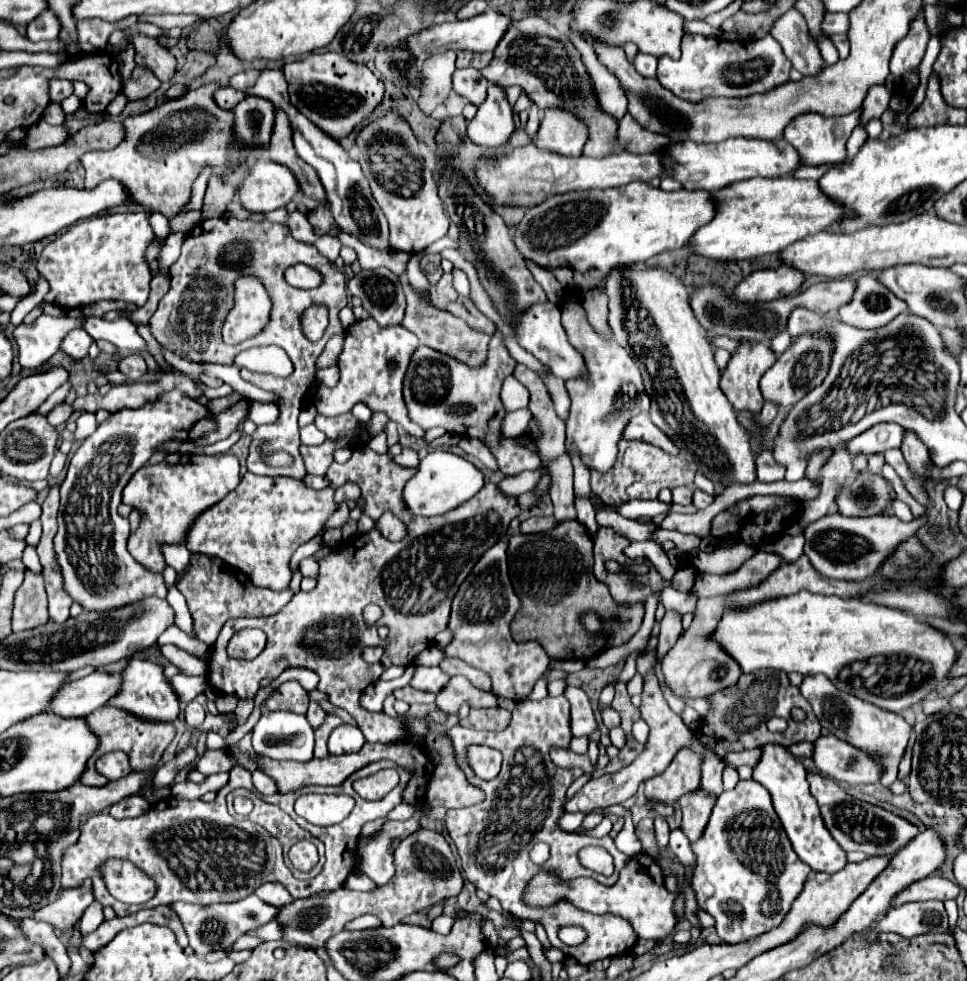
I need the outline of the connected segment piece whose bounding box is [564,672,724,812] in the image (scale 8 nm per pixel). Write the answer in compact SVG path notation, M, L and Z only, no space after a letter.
M648 674L646 676L646 682L644 682L644 692L642 692L642 706L640 706L640 712L642 712L642 718L646 720L646 724L650 726L650 734L648 734L648 740L644 744L644 750L642 754L626 768L622 768L620 772L614 772L614 774L604 774L600 778L590 778L568 802L566 802L566 812L592 812L594 808L608 808L612 804L620 804L628 798L632 798L638 790L638 784L660 774L668 762L674 758L676 754L676 748L682 748L682 746L688 746L692 748L694 752L700 752L704 756L704 766L702 766L702 788L704 790L710 790L710 794L720 794L724 788L722 788L722 770L724 770L724 762L718 760L716 756L712 756L704 746L700 746L696 740L694 740L694 734L692 730L682 722L682 718L678 714L674 714L668 706L668 702L664 700L662 692L660 692L660 686L658 686L658 678L656 674Z

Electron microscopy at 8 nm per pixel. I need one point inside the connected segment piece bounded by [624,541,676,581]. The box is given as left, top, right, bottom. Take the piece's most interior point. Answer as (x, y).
(650, 550)

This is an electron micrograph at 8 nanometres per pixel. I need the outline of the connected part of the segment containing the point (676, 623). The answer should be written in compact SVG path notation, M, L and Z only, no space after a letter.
M666 612L664 620L660 622L660 634L658 634L658 656L664 656L670 646L674 646L674 642L678 640L682 632L682 624L680 624L680 616L676 612Z

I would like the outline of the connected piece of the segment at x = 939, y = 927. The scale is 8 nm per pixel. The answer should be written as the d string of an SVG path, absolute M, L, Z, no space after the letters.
M940 900L912 902L890 910L874 924L874 930L896 932L902 938L914 938L928 932L948 932L948 914Z

